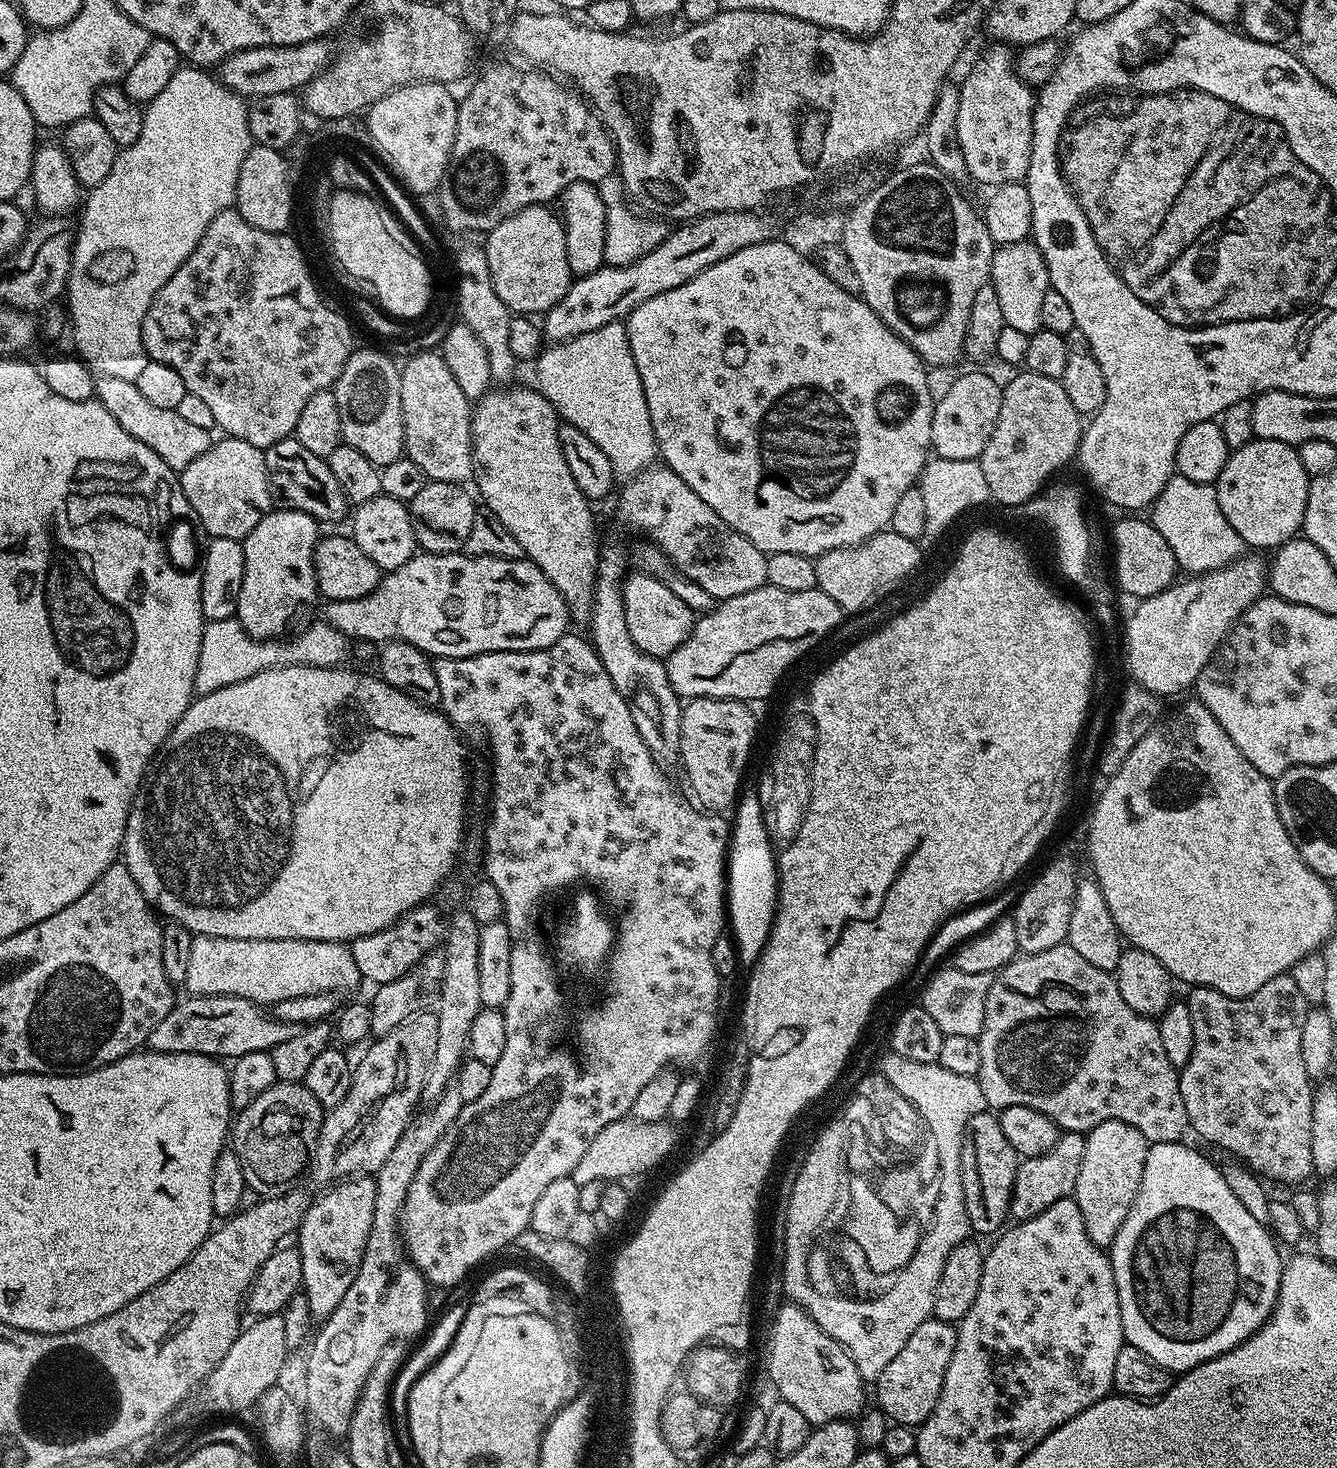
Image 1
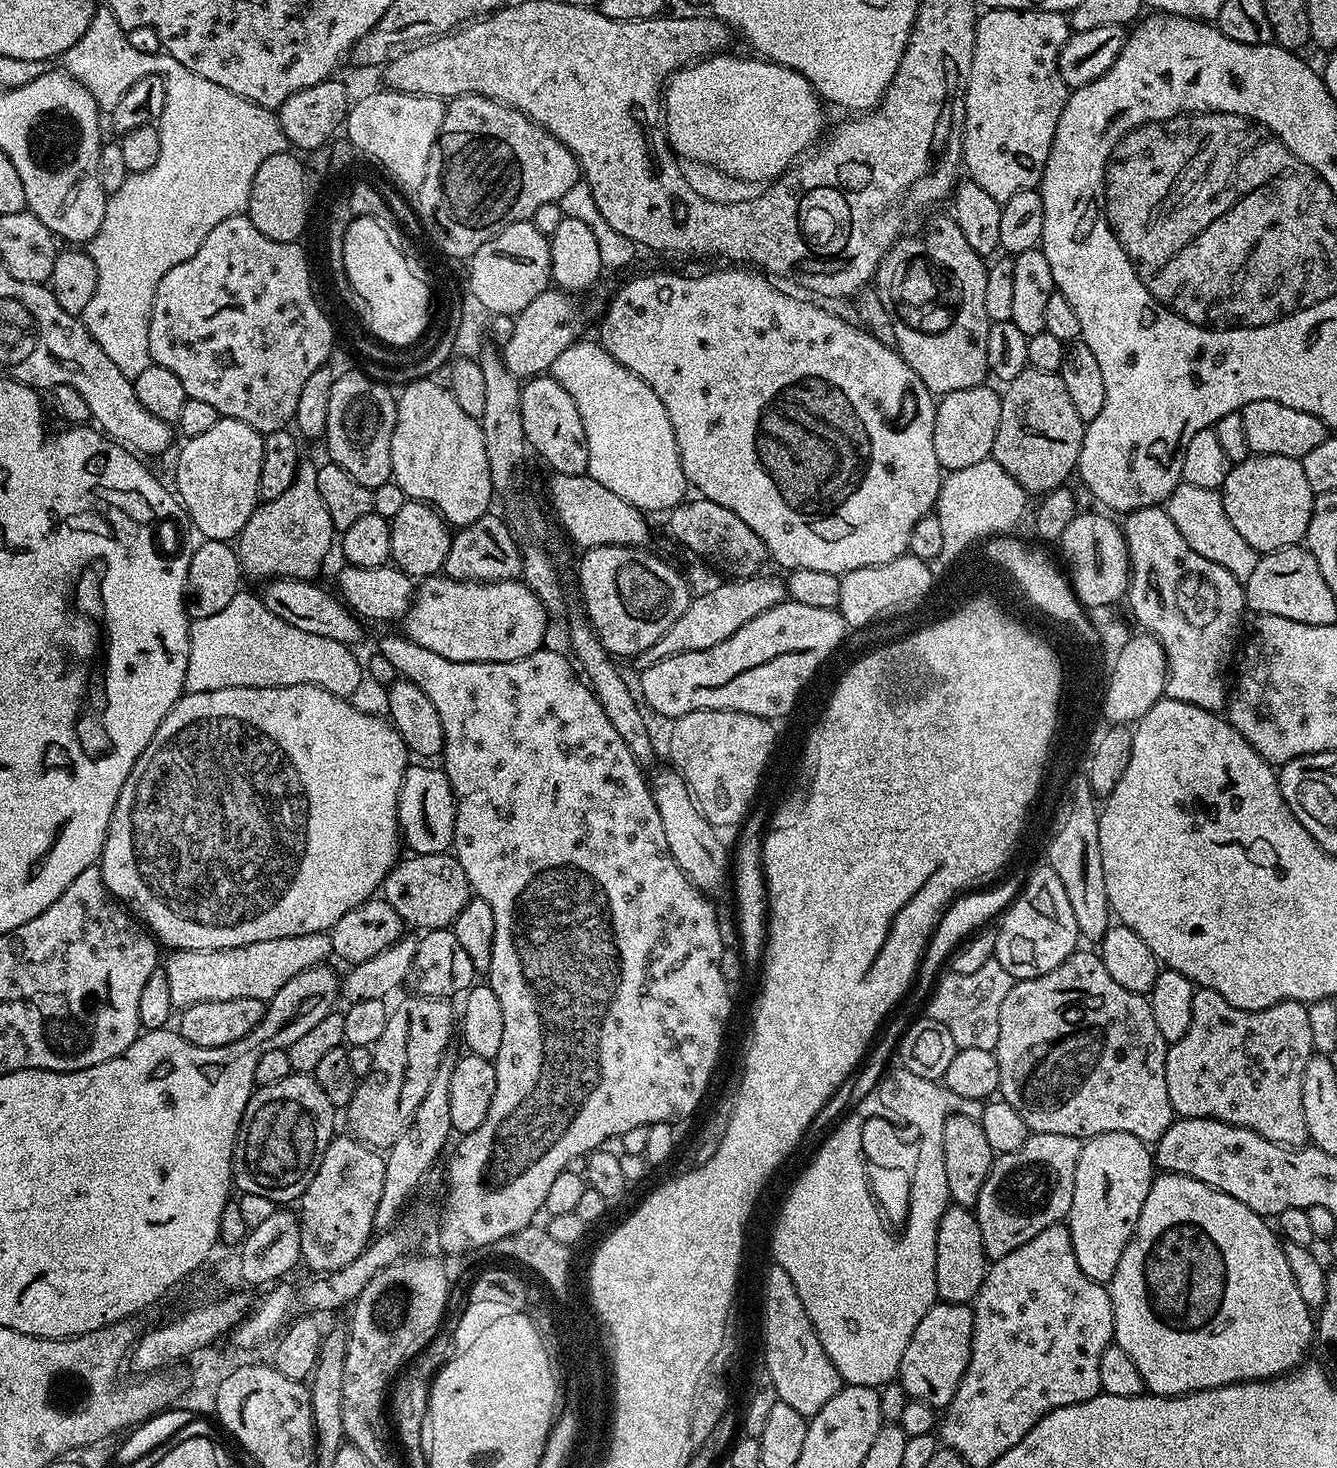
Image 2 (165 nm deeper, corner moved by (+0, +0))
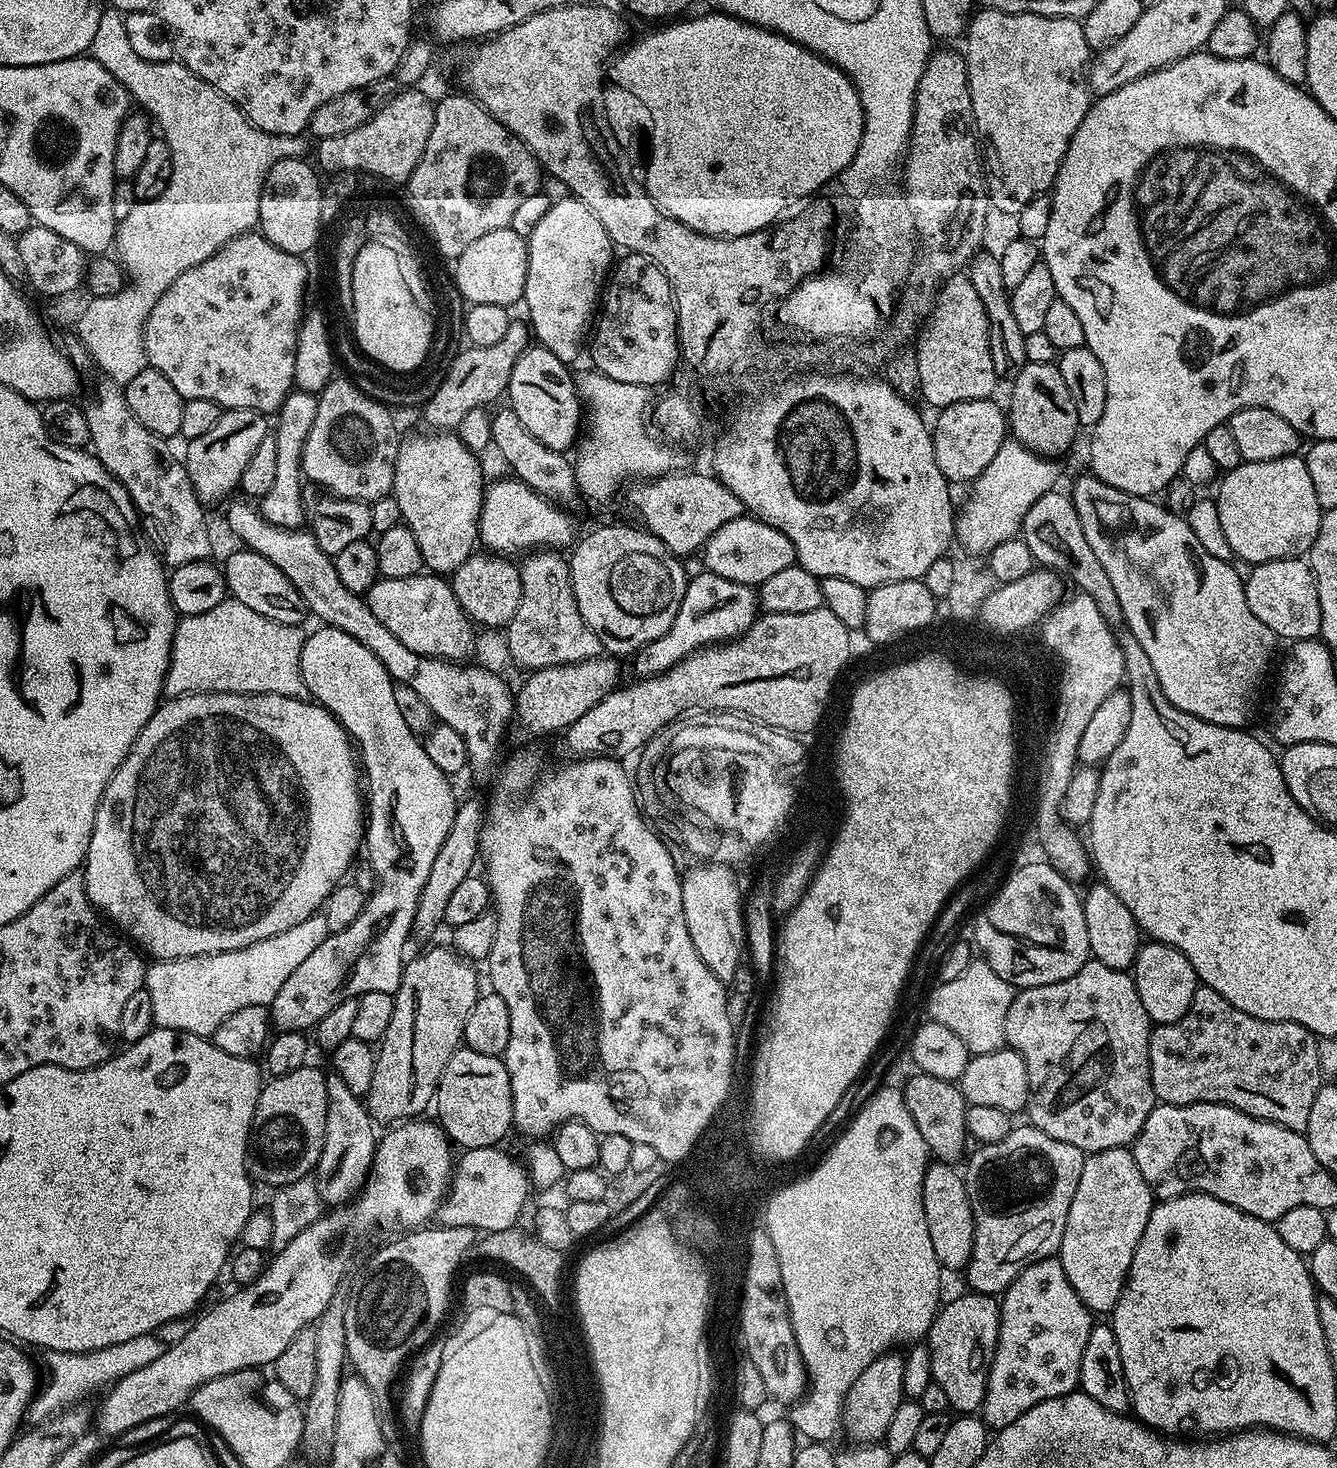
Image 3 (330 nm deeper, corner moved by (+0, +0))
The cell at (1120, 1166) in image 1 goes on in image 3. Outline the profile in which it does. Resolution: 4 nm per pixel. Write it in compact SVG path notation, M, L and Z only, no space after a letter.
M1111 1148L1085 1155L1082 1178L1078 1178L1078 1190L1074 1190L1074 1202L1070 1202L1070 1214L1066 1214L1066 1230L1062 1234L1058 1259L1062 1270L1066 1270L1066 1278L1070 1278L1070 1286L1074 1286L1074 1294L1082 1298L1093 1314L1111 1313L1118 1302L1130 1262L1134 1262L1134 1250L1138 1250L1138 1242L1142 1242L1142 1230L1146 1230L1153 1207L1150 1186L1146 1186L1146 1178L1142 1178L1142 1170L1138 1170L1138 1162L1134 1162L1128 1148Z

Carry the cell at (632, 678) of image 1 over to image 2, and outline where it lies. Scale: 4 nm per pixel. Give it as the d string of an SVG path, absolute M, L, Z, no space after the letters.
M665 766L656 777L651 777L652 797L658 806L658 818L662 818L662 830L666 830L666 846L678 862L681 870L688 875L694 887L705 894L713 894L730 876L730 852L724 849L717 829L708 821L696 798L688 788L679 772L671 766Z

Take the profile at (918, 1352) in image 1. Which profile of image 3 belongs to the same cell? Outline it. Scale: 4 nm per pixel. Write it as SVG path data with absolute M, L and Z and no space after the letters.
M964 1290L961 1296L946 1304L933 1315L932 1325L926 1330L932 1378L942 1386L953 1413L972 1414L979 1409L986 1394L988 1368L992 1365L998 1342L1000 1306L996 1296L971 1290Z

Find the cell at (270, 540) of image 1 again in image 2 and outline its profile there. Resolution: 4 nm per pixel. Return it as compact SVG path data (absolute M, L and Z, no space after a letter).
M308 458L301 459L290 490L278 494L278 498L263 501L240 531L235 550L245 577L267 582L277 578L312 580L319 574L328 551L334 548L334 529L330 510L326 510L326 502L322 502L322 494L318 494L316 470L315 463L311 464Z

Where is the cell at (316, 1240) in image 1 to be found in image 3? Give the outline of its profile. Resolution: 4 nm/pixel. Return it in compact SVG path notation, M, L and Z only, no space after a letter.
M335 1074L326 1079L326 1134L320 1161L314 1169L314 1181L320 1192L320 1199L328 1206L347 1204L363 1188L372 1168L376 1153L378 1132L375 1132L372 1115L368 1113L365 1101L355 1094Z

